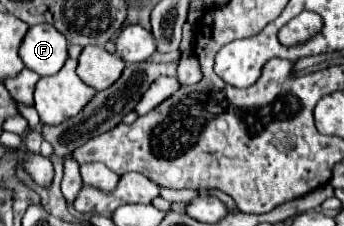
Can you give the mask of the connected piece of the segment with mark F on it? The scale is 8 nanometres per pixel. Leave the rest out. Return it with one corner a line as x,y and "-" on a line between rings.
51,23
31,25
21,41
19,57
27,69
41,77
55,75
67,61
67,39

